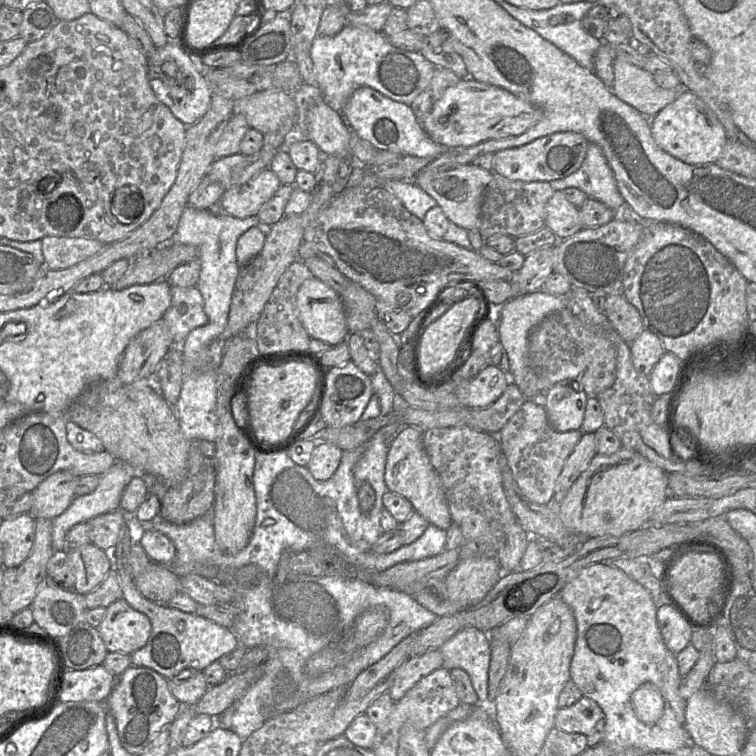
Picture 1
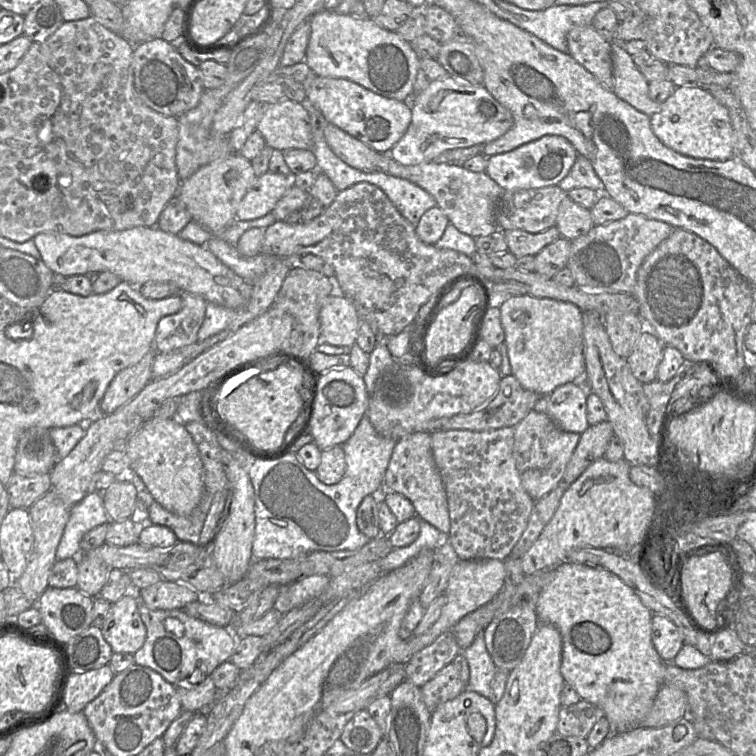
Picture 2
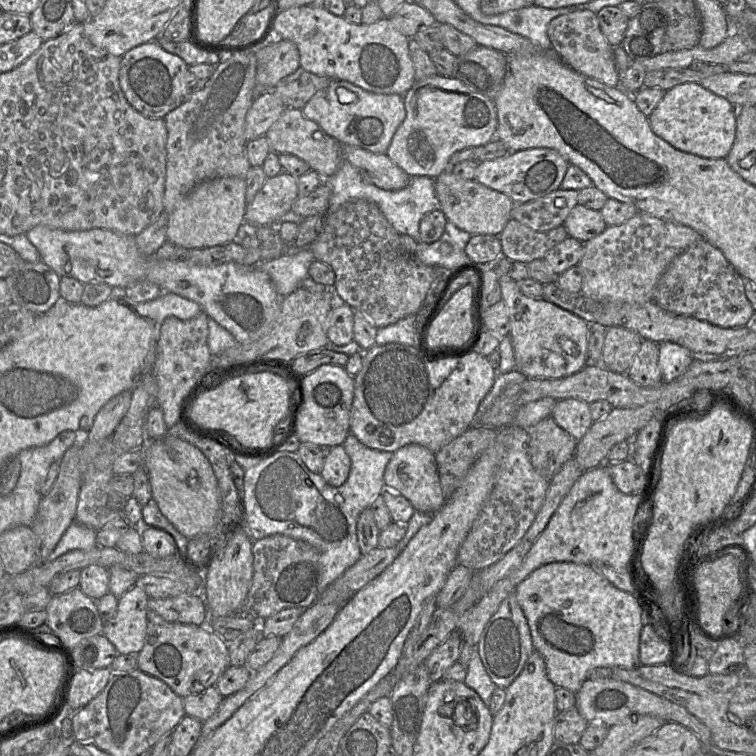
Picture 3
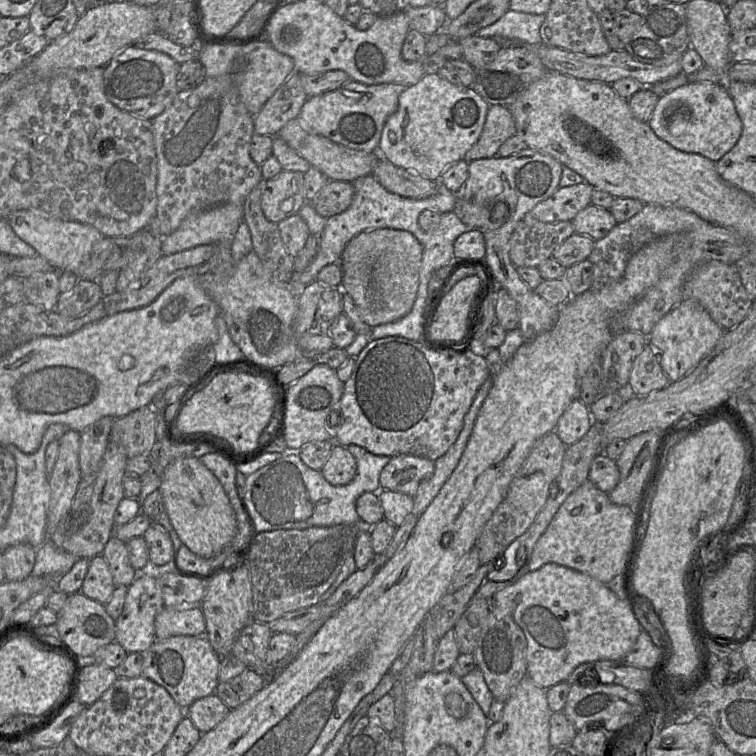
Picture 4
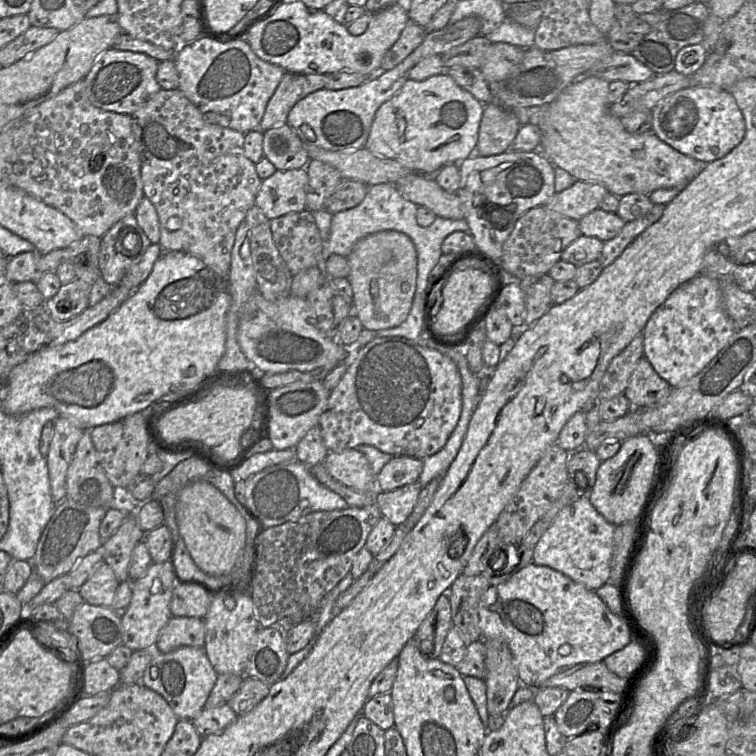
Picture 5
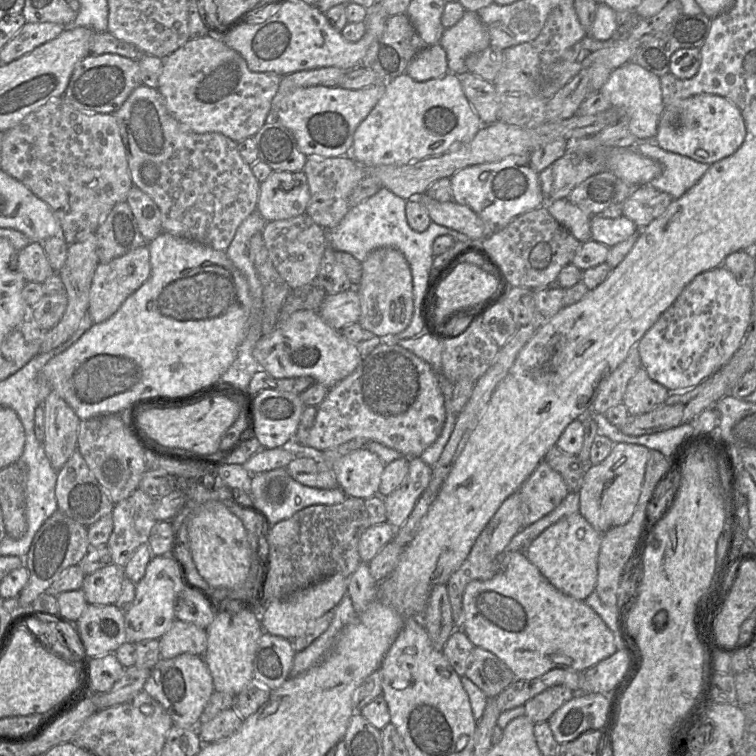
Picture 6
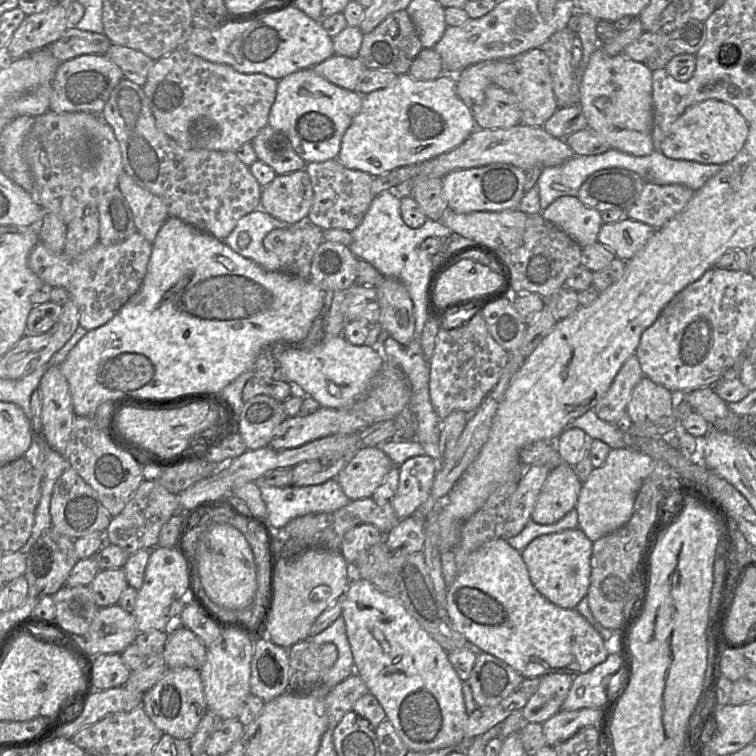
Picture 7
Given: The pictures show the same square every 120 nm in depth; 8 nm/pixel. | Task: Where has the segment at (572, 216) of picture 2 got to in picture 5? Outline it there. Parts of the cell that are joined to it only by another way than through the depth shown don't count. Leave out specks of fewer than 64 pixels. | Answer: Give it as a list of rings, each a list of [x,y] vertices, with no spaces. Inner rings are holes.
[[[599,208],[578,220],[582,235],[596,237],[603,242],[616,237],[625,224],[626,222],[616,213],[606,212]]]

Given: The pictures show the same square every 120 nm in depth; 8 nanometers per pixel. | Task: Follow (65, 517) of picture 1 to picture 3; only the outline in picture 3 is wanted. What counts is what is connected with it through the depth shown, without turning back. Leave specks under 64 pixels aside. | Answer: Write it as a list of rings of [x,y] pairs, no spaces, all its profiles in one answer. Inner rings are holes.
[[[74,521],[65,531],[46,562],[53,562],[72,550],[90,550],[96,545],[96,531]]]

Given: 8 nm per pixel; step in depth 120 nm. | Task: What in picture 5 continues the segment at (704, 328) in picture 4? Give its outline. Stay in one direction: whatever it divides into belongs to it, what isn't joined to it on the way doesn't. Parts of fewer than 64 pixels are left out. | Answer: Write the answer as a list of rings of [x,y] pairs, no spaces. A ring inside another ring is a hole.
[[[699,274],[678,287],[650,316],[642,331],[643,356],[672,388],[681,387],[718,354],[736,330],[722,306],[721,279]]]

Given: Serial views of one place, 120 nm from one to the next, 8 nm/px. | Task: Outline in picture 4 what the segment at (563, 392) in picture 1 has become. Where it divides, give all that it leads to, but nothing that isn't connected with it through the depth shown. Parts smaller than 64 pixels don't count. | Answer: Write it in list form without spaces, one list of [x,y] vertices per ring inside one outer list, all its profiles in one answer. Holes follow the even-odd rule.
[[[575,398],[559,417],[555,431],[566,446],[578,441],[593,422],[590,408]]]

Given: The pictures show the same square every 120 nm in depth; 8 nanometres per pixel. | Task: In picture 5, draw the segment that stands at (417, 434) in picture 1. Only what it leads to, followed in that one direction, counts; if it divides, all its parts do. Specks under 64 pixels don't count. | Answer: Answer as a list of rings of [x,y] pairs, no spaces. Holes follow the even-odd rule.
[[[393,456],[376,476],[376,488],[386,492],[419,480],[423,459],[411,456]]]

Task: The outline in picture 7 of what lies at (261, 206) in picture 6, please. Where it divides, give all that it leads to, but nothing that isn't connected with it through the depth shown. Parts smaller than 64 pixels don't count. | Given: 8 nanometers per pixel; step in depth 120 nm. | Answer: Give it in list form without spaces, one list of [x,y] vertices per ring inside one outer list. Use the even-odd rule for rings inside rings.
[[[303,169],[275,176],[261,189],[260,208],[272,217],[294,224],[308,218],[313,203],[313,188]]]

